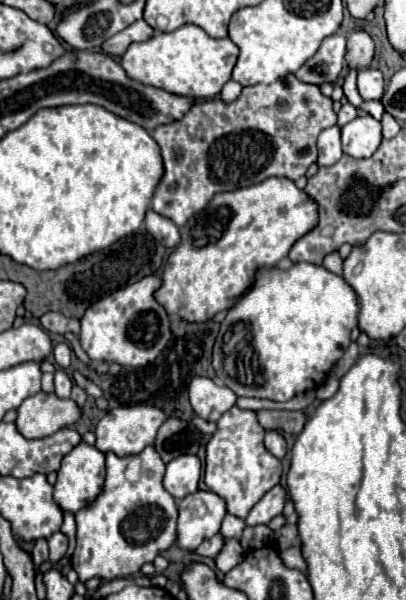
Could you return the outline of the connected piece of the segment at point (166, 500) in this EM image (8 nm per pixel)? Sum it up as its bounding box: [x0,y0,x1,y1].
[73,446,177,582]

